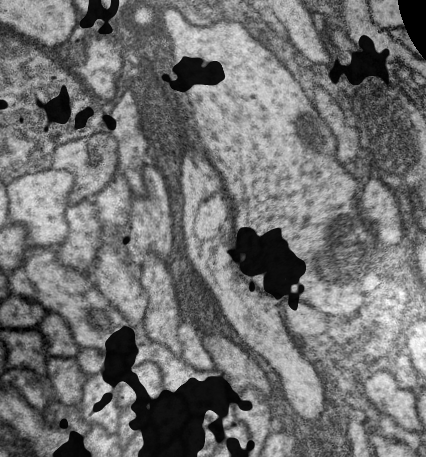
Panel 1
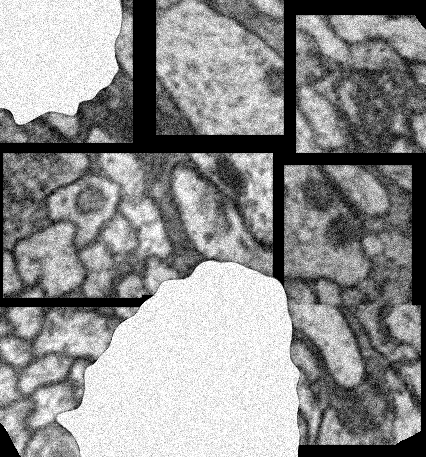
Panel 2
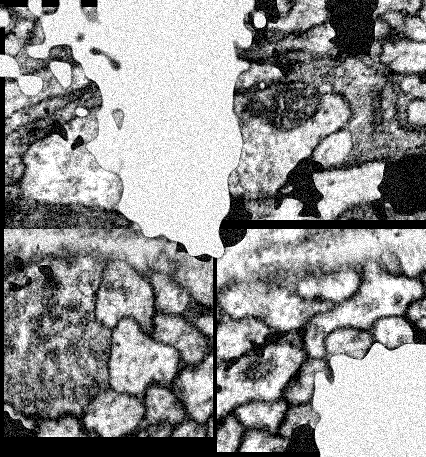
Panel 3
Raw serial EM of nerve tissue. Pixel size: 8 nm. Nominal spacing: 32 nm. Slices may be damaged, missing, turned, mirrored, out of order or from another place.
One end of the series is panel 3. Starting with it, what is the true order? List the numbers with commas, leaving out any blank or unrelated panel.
3, 1, 2

